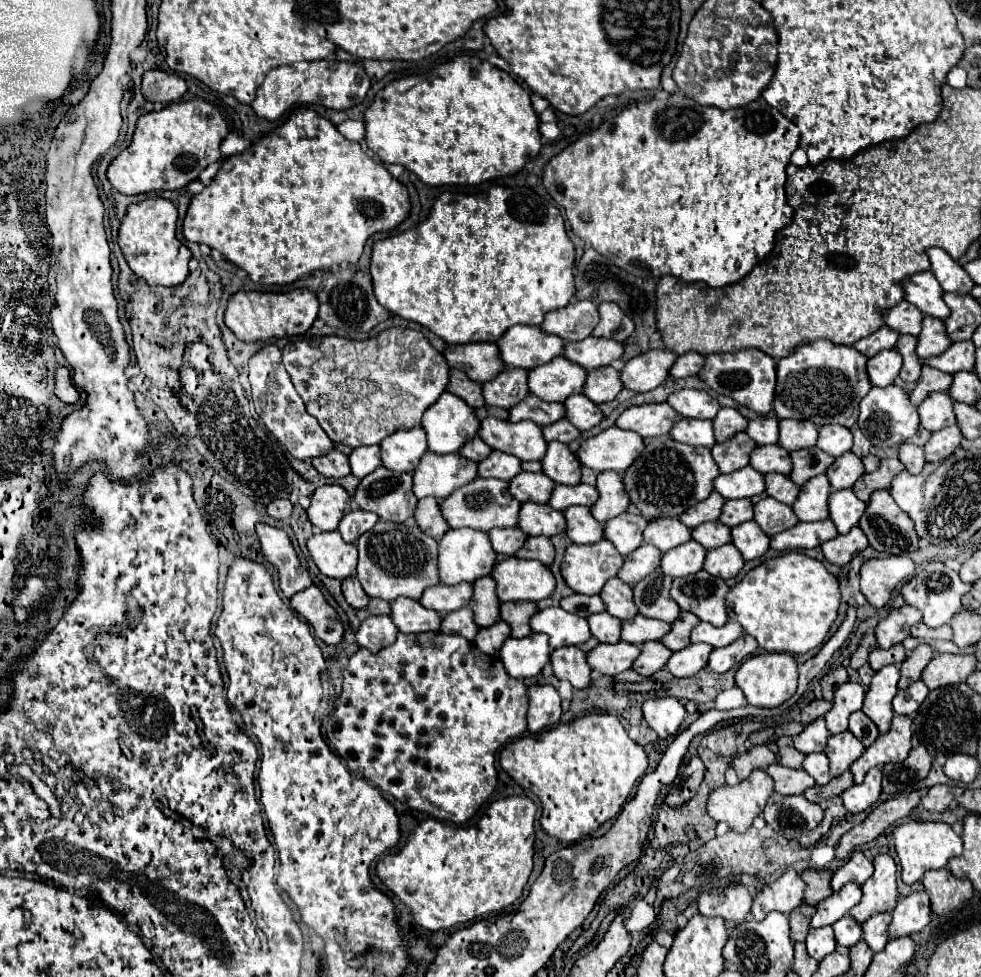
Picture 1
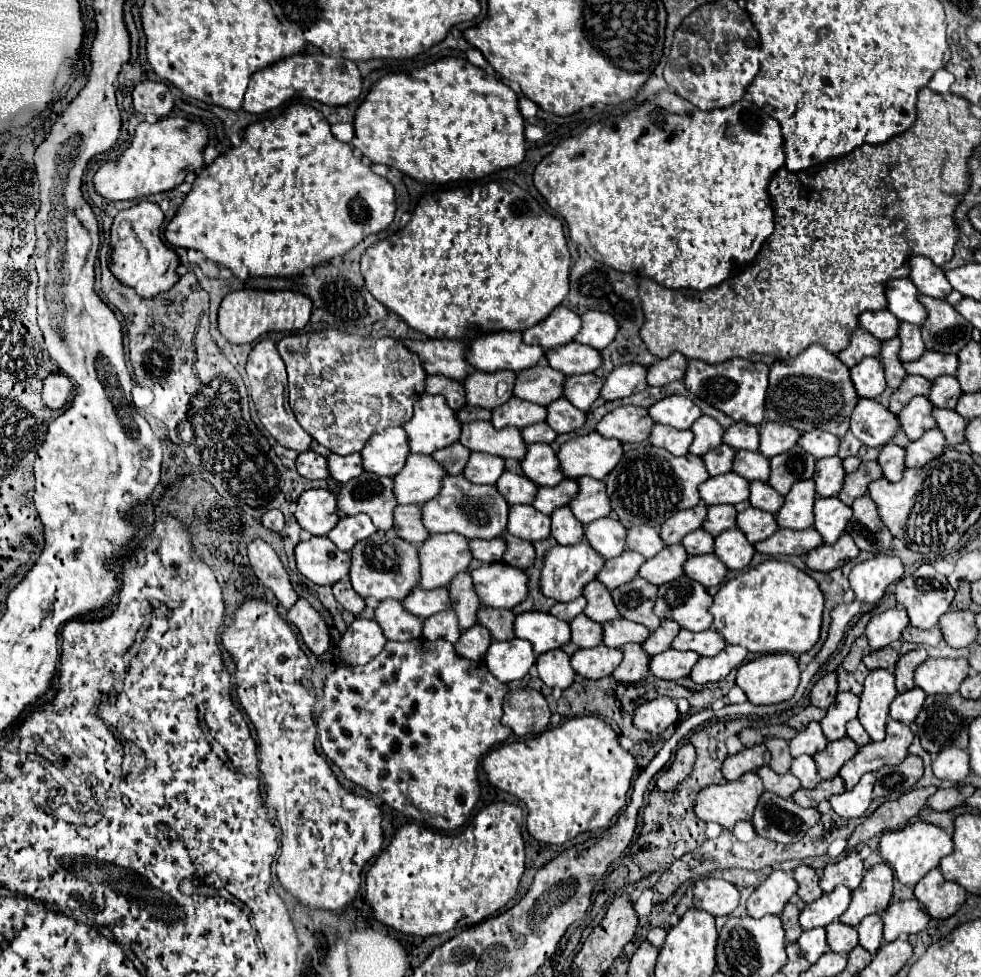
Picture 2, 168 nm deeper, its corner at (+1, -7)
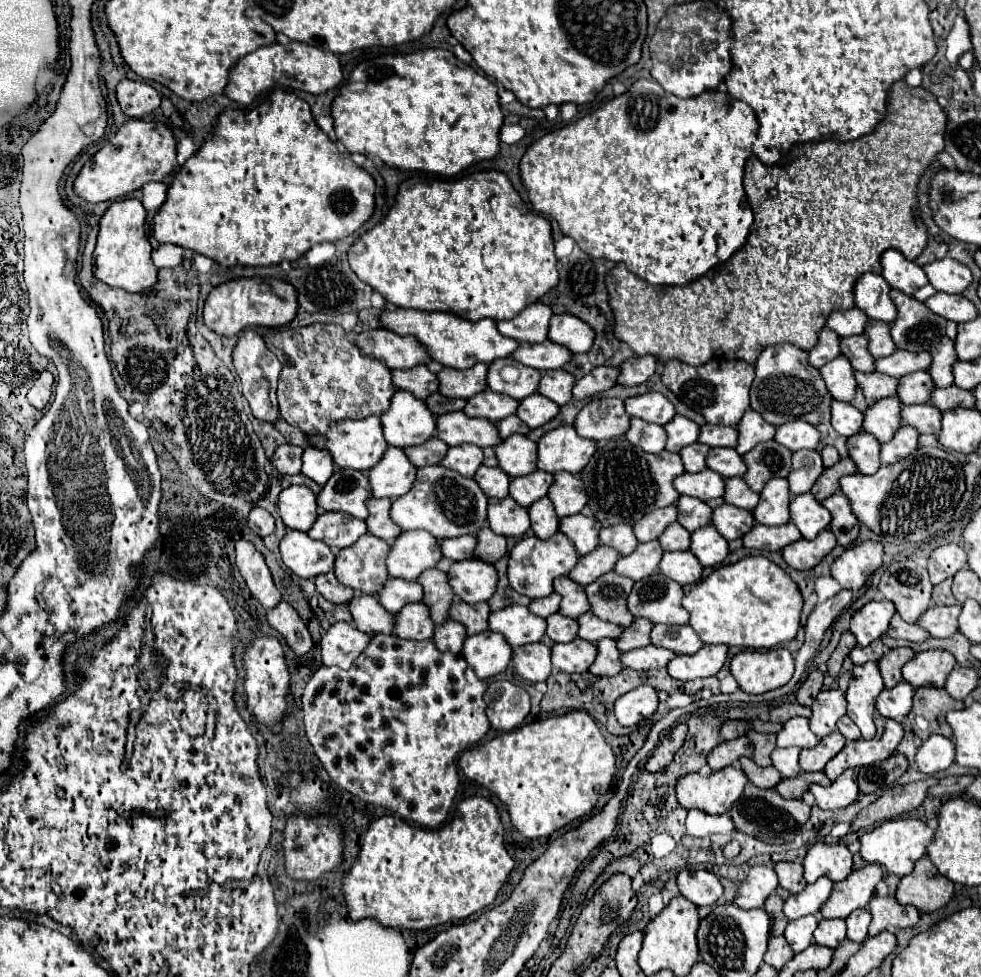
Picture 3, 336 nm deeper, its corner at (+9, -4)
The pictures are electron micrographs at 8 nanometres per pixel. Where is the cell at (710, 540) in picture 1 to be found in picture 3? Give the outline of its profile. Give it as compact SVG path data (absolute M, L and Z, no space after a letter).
M672 523L658 537L658 543L664 551L686 551L690 547L690 533L680 523Z

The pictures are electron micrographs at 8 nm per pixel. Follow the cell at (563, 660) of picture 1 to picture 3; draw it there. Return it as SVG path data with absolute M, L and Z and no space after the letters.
M530 643L526 647L514 647L512 649L512 665L514 671L532 683L546 681L552 673L550 663L550 649L542 643Z

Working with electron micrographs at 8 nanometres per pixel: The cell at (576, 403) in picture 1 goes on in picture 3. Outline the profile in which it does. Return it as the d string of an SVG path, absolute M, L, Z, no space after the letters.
M532 393L528 397L524 397L518 403L516 415L530 427L540 427L544 423L548 423L550 419L554 419L558 415L558 405L550 403L546 397L542 397L540 393Z

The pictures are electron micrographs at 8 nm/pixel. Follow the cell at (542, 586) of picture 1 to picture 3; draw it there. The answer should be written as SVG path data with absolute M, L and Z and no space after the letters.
M480 559L458 561L448 571L448 583L456 597L464 603L488 601L496 591L496 569Z

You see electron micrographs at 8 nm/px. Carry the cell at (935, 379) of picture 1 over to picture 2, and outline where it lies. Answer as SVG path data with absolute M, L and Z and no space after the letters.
M908 376L906 382L892 394L892 400L890 400L890 410L894 410L894 414L898 414L914 396L926 396L932 388L932 382L922 378L922 376Z

